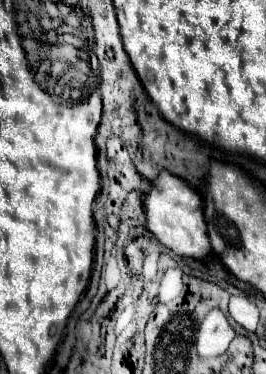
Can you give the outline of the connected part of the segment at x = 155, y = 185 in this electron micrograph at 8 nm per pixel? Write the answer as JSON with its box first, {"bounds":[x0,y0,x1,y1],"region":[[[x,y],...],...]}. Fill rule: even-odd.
{"bounds":[143,170,211,260],"region":[[[161,170],[159,176],[151,182],[151,190],[143,194],[143,212],[147,230],[175,254],[201,260],[211,252],[207,226],[201,210],[201,196],[193,192],[193,188],[185,180],[173,176],[167,170]]]}

